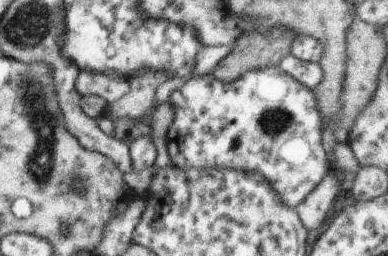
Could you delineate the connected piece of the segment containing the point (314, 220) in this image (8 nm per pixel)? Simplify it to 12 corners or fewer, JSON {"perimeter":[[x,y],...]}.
{"perimeter":[[329,172],[295,211],[307,232],[327,224],[340,193]]}

